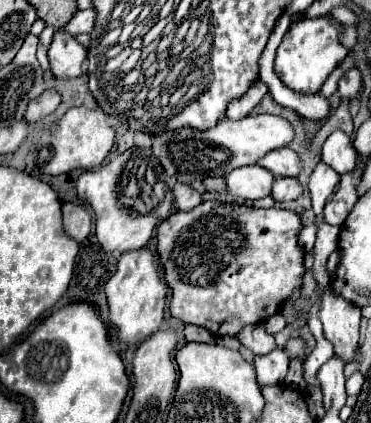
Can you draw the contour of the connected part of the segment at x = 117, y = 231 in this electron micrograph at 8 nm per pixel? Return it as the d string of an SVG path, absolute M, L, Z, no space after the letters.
M131 150L129 152L123 152L115 158L111 158L107 164L103 164L101 168L97 170L89 170L89 172L83 172L77 180L77 196L87 202L95 214L95 236L97 236L97 242L99 246L105 250L105 252L131 252L131 250L139 250L143 248L149 240L151 240L151 234L155 230L155 226L169 216L169 212L163 212L163 210L153 210L145 216L133 216L129 212L129 208L123 208L119 198L117 198L117 182L119 182L119 174L123 170L123 166L127 164L127 158L131 156Z

